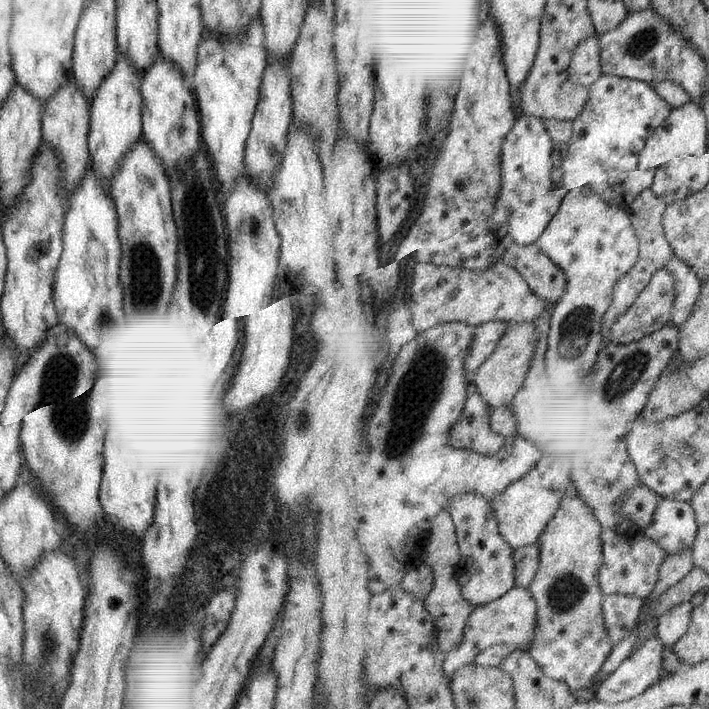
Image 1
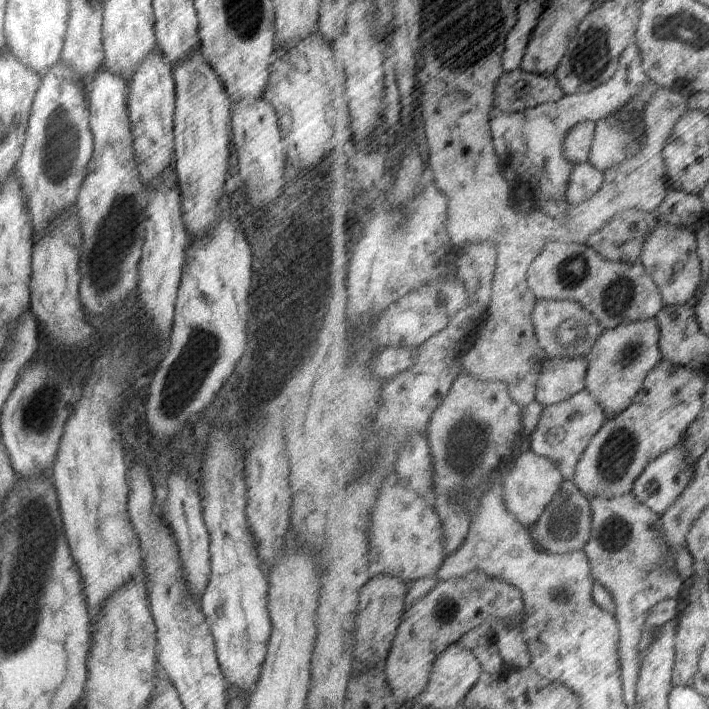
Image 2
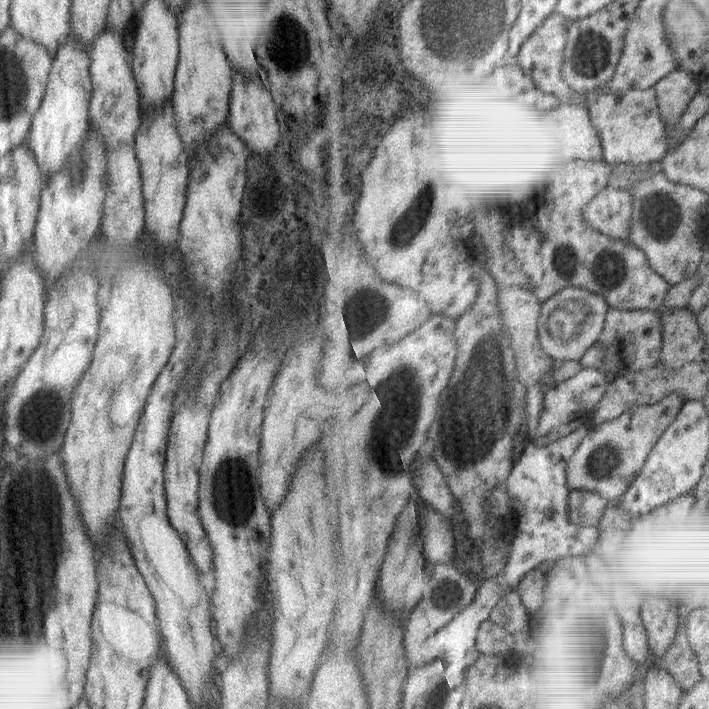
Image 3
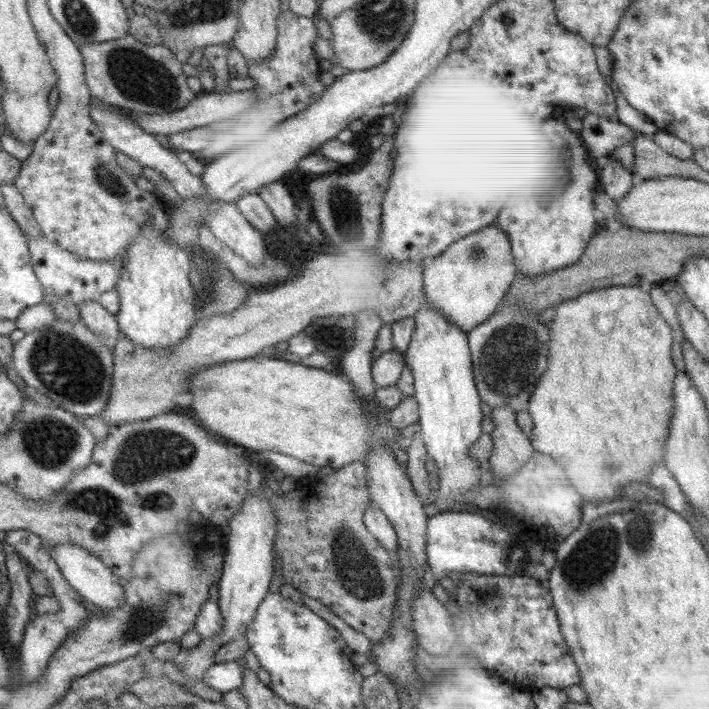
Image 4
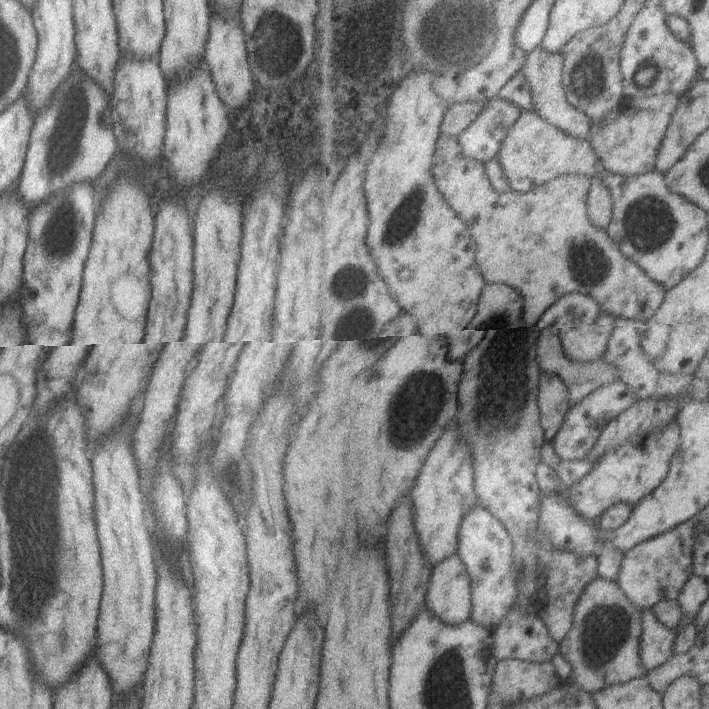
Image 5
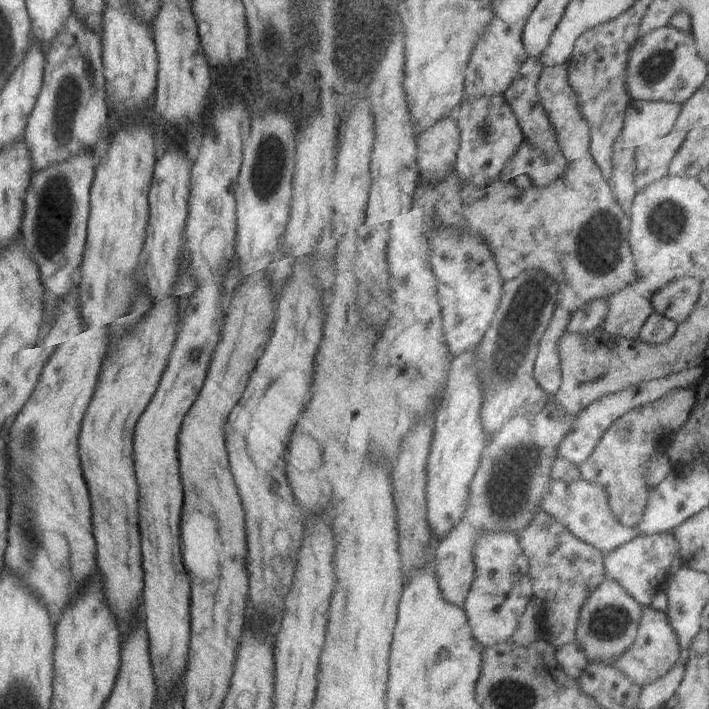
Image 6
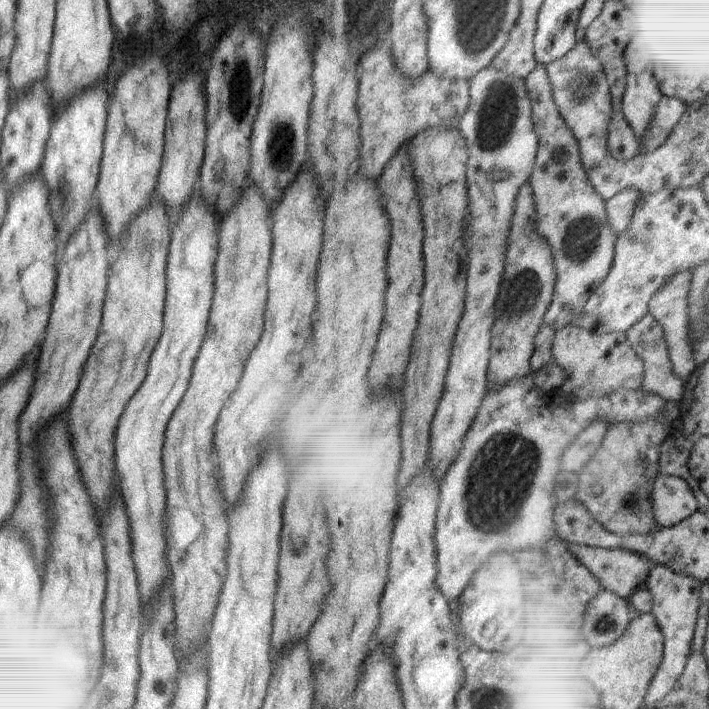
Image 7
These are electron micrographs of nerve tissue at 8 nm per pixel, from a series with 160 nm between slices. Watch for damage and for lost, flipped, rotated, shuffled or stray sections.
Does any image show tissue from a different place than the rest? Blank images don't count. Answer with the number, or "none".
4

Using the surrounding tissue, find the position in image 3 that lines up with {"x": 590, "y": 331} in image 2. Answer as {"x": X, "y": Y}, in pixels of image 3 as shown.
{"x": 587, "y": 320}

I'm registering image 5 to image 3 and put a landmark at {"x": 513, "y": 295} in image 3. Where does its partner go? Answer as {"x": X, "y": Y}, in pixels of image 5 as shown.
{"x": 504, "y": 306}

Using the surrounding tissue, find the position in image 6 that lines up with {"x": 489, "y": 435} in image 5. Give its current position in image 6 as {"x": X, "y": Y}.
{"x": 489, "y": 431}

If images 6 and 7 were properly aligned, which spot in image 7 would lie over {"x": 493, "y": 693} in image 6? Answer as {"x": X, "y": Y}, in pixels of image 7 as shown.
{"x": 481, "y": 697}

